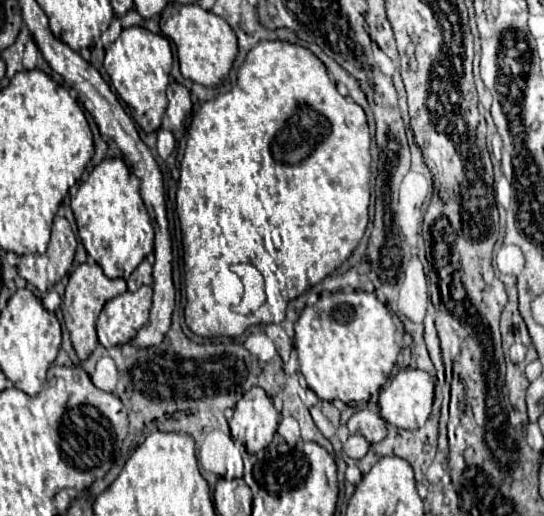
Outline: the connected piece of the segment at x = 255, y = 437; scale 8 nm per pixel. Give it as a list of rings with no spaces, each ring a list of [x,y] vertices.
[[[255,386],[249,392],[243,394],[243,398],[237,402],[234,408],[233,418],[229,421],[229,427],[232,436],[240,436],[243,434],[245,438],[245,446],[249,454],[255,454],[259,450],[263,450],[275,436],[277,432],[277,422],[279,422],[279,412],[275,410],[271,398],[265,394],[263,388]]]

